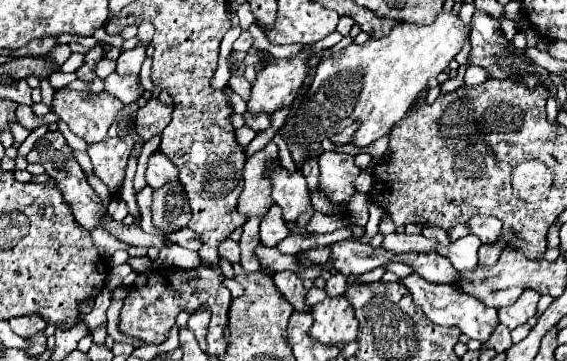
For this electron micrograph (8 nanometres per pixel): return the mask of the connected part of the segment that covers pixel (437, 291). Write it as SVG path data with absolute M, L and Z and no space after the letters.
M410 273L408 277L400 279L400 283L404 283L404 287L408 287L408 291L414 297L414 303L418 307L422 307L422 311L426 313L426 317L432 323L438 323L444 327L456 325L470 339L478 339L482 343L490 337L494 327L498 325L498 311L496 309L484 307L484 303L480 303L480 299L472 299L472 295L464 295L464 291L456 291L456 287L452 287L452 285L428 283L426 279L420 279L420 275L416 275L416 273Z

